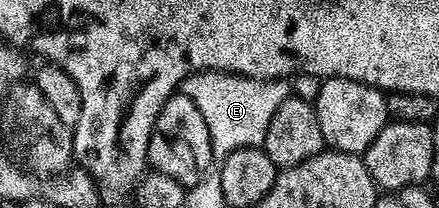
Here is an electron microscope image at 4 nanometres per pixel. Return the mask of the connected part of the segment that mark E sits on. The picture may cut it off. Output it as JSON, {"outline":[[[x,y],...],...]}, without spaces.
{"outline":[[[194,72],[184,78],[180,92],[196,102],[204,118],[204,126],[208,126],[211,157],[220,162],[225,156],[232,154],[232,150],[262,145],[268,122],[272,122],[272,114],[280,110],[280,102],[292,95],[292,84],[286,78],[257,80],[237,76],[235,72]]]}

